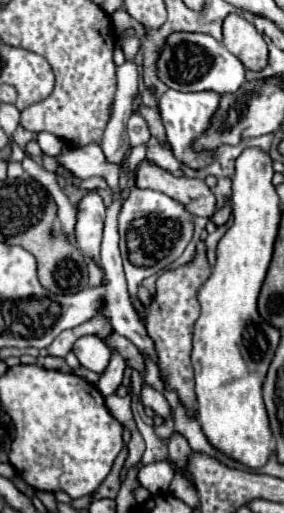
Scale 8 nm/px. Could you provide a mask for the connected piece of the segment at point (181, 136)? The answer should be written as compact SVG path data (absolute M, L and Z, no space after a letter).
M167 89L159 101L159 113L161 113L161 121L165 127L165 135L167 135L167 143L171 147L171 153L175 155L177 161L181 161L183 165L191 167L191 169L203 169L213 161L213 151L195 151L193 143L211 127L211 117L215 115L215 109L219 107L219 93L211 93L211 91L201 91L201 93L181 93L175 89Z

